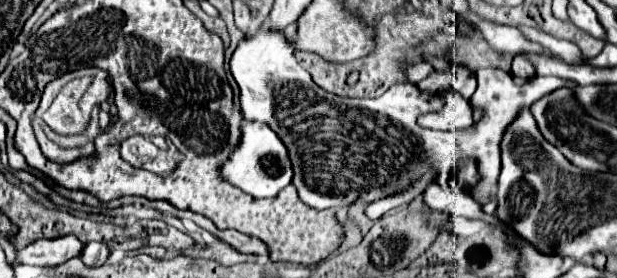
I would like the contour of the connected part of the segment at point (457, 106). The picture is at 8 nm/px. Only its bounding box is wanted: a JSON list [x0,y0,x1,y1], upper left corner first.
[420,89,472,131]

